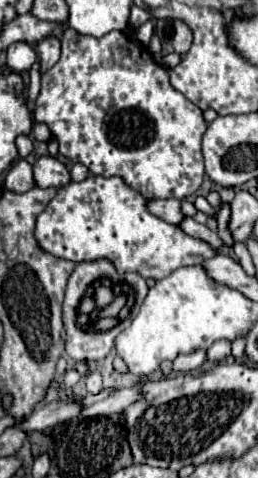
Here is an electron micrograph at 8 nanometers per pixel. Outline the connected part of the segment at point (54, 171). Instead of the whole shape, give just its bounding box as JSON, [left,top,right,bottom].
[33,157,71,187]

